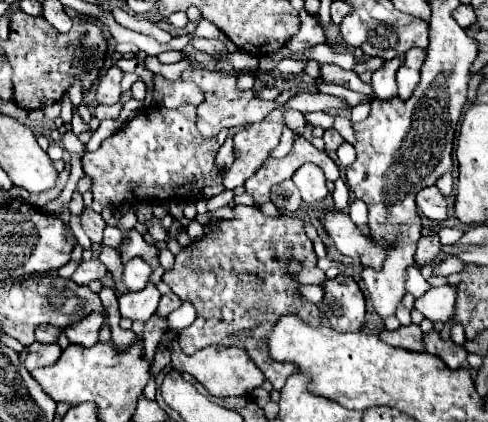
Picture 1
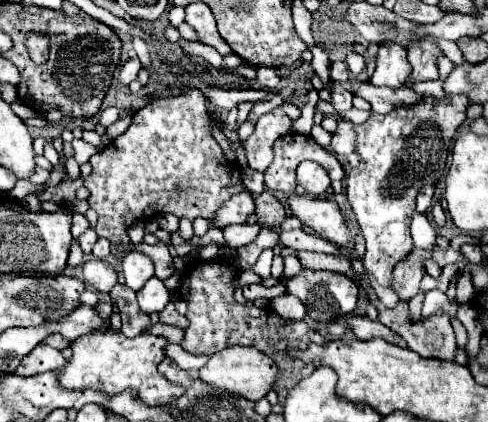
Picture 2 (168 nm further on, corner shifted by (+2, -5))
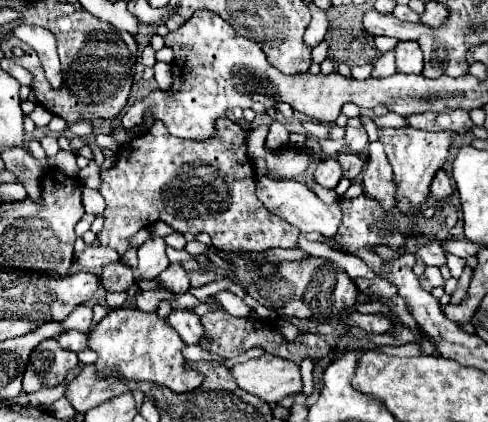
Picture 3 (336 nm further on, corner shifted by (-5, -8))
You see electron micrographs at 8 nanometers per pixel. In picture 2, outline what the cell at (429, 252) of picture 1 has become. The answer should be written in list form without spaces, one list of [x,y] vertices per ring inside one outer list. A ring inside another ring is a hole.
[[[414,249],[400,267],[394,269],[394,289],[402,301],[410,301],[418,293],[418,285],[426,275],[424,261],[432,259],[432,251]]]

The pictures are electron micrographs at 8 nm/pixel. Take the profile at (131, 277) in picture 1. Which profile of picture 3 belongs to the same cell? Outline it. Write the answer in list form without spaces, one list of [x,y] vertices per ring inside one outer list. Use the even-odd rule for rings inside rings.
[[[159,236],[147,238],[141,248],[137,250],[139,254],[139,266],[137,266],[137,274],[145,274],[147,278],[155,278],[159,276],[167,266],[169,266],[169,258],[165,254],[165,240]]]

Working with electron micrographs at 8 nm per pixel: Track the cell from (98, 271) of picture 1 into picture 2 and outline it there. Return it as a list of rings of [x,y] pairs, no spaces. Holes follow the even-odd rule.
[[[90,259],[82,265],[82,275],[84,275],[84,283],[88,283],[92,289],[96,291],[104,291],[108,293],[116,281],[116,269],[112,269],[112,265],[100,261],[100,259]]]

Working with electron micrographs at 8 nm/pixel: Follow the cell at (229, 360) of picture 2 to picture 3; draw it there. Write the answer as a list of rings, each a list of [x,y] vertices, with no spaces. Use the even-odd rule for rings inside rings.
[[[271,354],[237,364],[231,368],[231,374],[243,390],[265,402],[281,402],[285,396],[295,396],[303,390],[299,366]]]

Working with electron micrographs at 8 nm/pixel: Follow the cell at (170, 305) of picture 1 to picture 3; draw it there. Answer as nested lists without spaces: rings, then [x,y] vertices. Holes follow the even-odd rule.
[[[173,310],[169,314],[169,324],[177,330],[181,340],[185,340],[185,344],[199,344],[203,340],[201,318],[197,314],[193,314],[193,312]]]

